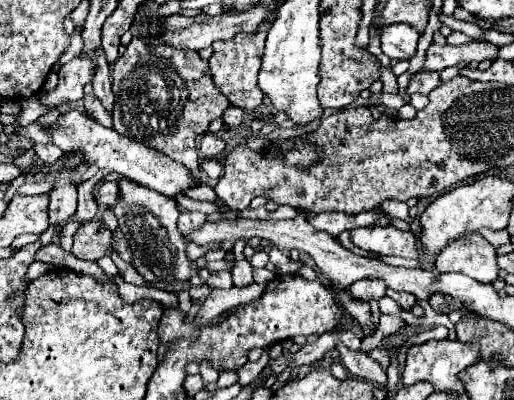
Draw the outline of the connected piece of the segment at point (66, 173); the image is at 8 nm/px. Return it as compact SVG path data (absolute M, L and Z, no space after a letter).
M65 154L61 162L63 168L57 174L57 188L49 194L49 226L65 224L77 210L77 188L71 184L71 180L75 176L75 168L81 164L81 156Z

